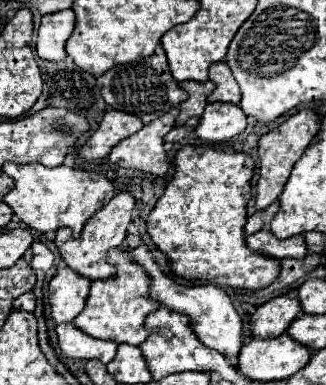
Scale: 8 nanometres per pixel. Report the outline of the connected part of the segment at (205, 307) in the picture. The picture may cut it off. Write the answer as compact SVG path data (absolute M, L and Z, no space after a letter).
M142 243L138 247L126 247L126 255L138 263L140 267L146 269L148 277L150 277L150 297L154 301L158 301L160 305L164 305L170 311L182 313L190 319L190 329L200 337L200 341L206 347L212 347L216 351L220 351L224 357L230 359L232 365L236 365L236 357L238 351L242 347L242 319L236 313L236 309L232 307L228 295L216 287L216 285L200 285L200 287L186 287L186 285L176 285L162 269L160 265L154 261L150 249Z

